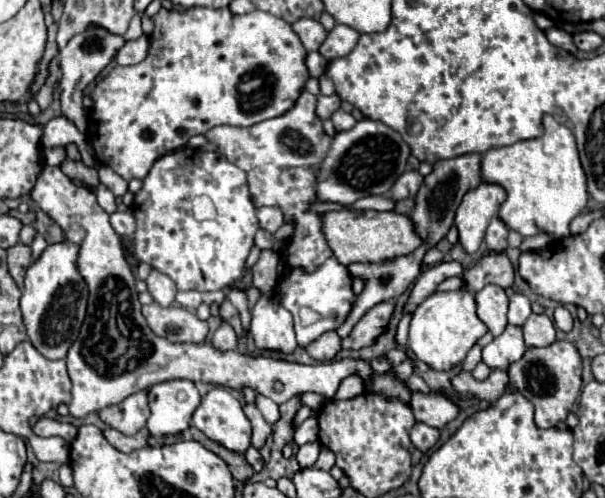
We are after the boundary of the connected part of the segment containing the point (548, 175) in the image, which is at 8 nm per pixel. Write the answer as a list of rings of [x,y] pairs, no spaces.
[[[543,116],[543,126],[545,134],[533,140],[521,140],[511,146],[501,146],[501,148],[491,148],[483,154],[481,162],[481,174],[485,182],[495,182],[501,184],[507,190],[507,200],[499,208],[499,218],[511,228],[517,230],[521,236],[533,236],[533,226],[539,232],[549,234],[555,240],[567,238],[569,236],[569,224],[575,216],[583,212],[587,206],[589,194],[587,194],[587,178],[579,162],[579,152],[575,144],[573,132],[559,124],[553,116]]]

